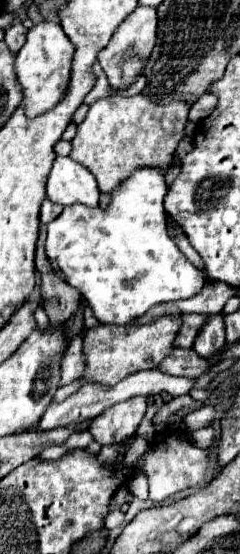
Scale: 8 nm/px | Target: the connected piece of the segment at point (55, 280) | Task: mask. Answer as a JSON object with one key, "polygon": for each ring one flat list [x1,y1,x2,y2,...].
{"polygon":[[41,225,35,253,35,269,39,273,43,307,51,323,65,323,77,311,81,293,51,269,51,261,45,255,45,237,47,237,47,225]]}

